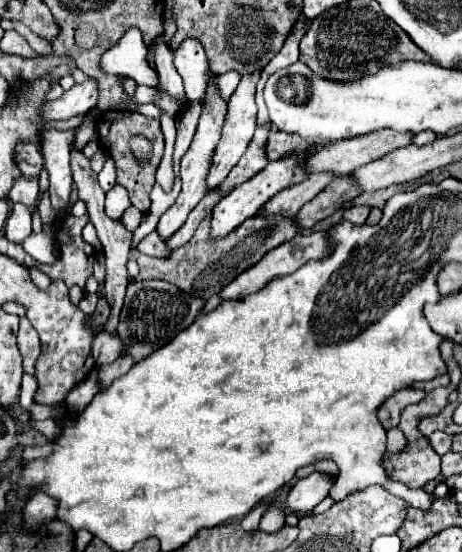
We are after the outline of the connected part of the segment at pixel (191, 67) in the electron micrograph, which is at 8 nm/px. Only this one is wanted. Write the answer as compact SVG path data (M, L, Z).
M185 39L175 51L175 67L183 77L185 95L189 101L199 101L209 83L209 59L197 39Z

